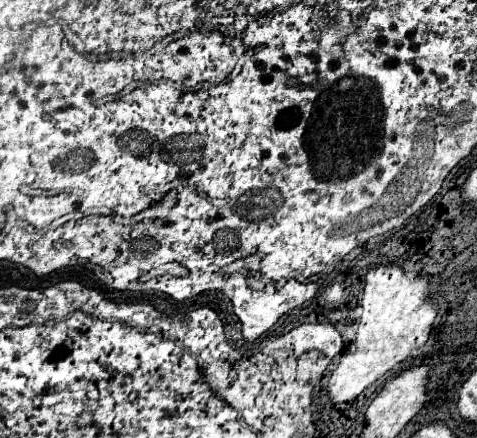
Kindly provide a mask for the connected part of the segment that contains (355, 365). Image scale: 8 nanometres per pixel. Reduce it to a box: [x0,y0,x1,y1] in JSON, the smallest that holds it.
[327,266,437,406]

